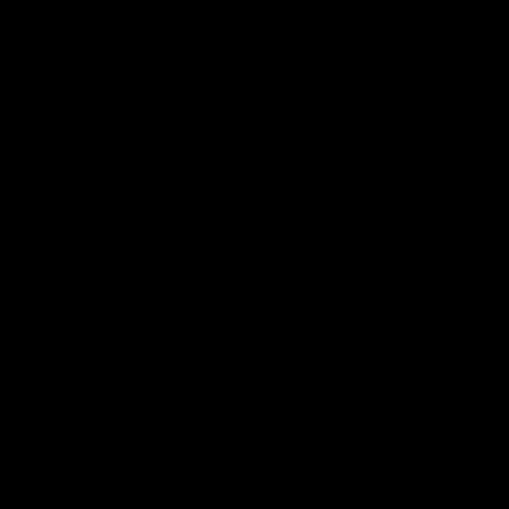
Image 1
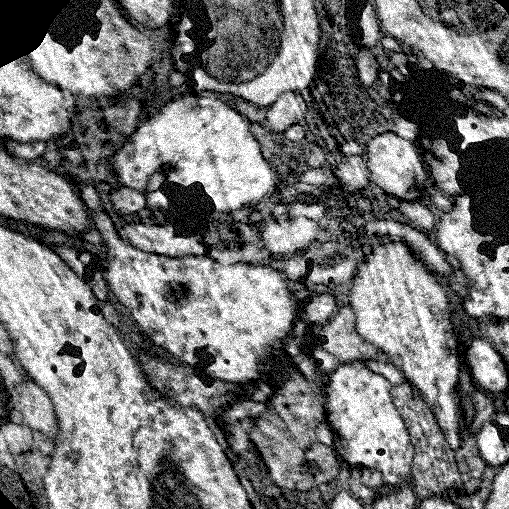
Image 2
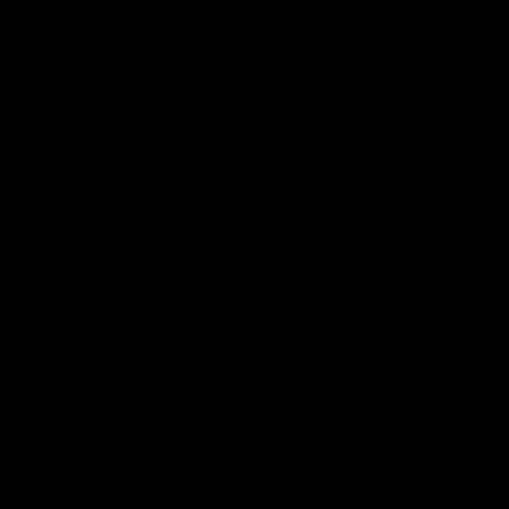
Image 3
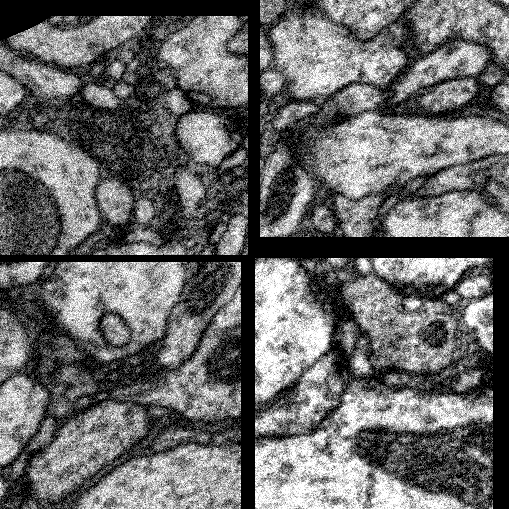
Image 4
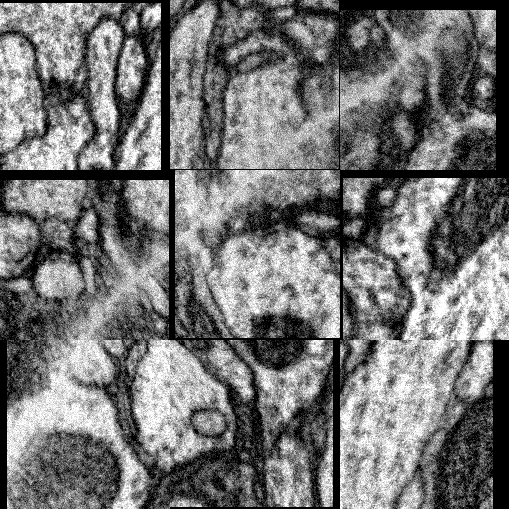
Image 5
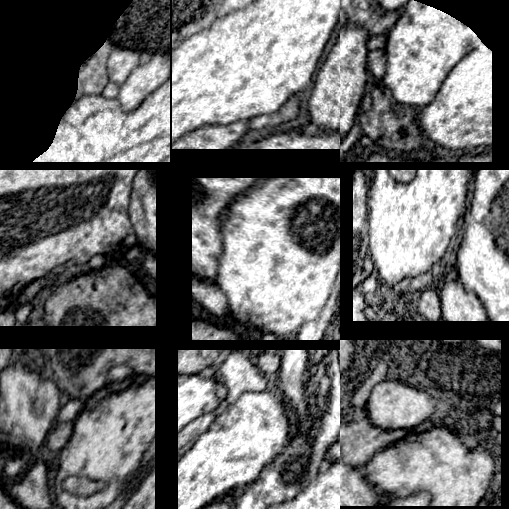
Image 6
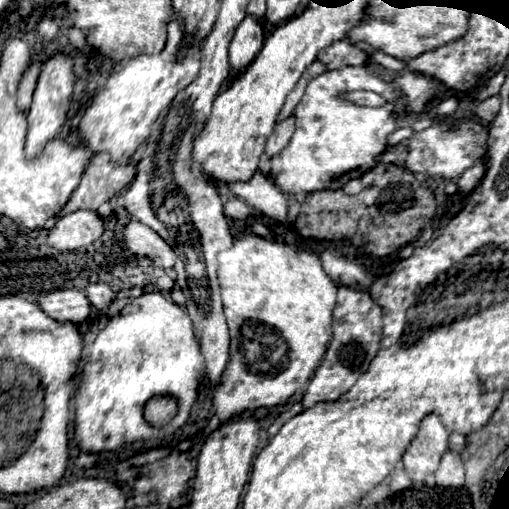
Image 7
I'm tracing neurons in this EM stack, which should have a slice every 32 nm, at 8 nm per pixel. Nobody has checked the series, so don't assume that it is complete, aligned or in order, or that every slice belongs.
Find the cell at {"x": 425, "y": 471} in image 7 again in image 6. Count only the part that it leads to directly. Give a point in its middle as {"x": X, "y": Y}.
{"x": 146, "y": 77}

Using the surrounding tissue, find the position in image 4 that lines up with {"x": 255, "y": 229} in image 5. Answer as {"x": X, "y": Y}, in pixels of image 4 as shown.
{"x": 315, "y": 284}

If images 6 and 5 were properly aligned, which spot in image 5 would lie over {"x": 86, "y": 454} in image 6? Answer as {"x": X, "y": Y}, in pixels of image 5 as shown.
{"x": 278, "y": 87}

